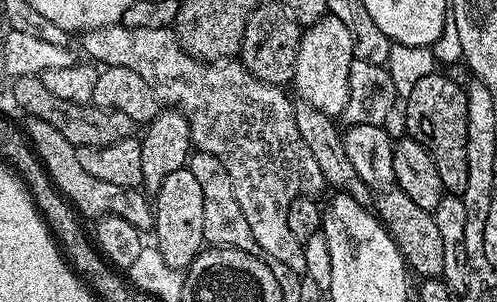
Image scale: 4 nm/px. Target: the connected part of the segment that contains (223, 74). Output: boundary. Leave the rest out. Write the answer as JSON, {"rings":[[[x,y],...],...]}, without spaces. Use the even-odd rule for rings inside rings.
{"rings":[[[123,24],[106,25],[100,29],[89,29],[82,34],[83,49],[88,53],[92,62],[98,63],[100,66],[106,67],[129,67],[129,71],[137,71],[137,75],[141,75],[141,79],[145,79],[145,83],[149,83],[149,87],[153,87],[153,95],[157,95],[157,99],[161,103],[168,106],[177,106],[178,112],[189,123],[189,131],[191,132],[192,146],[198,152],[212,153],[217,155],[217,159],[221,159],[221,163],[225,167],[225,171],[229,175],[229,179],[233,183],[233,195],[237,199],[237,207],[241,207],[241,215],[245,215],[245,219],[249,223],[249,228],[253,231],[253,239],[257,239],[257,245],[262,254],[265,254],[271,261],[281,262],[285,267],[297,274],[304,274],[307,269],[305,261],[304,242],[297,239],[297,235],[293,235],[293,231],[289,231],[289,207],[292,201],[296,200],[299,189],[299,180],[303,177],[303,169],[309,171],[317,170],[317,159],[313,159],[313,151],[309,151],[309,147],[305,147],[305,139],[301,139],[301,131],[297,129],[297,119],[295,118],[295,107],[292,98],[287,98],[282,88],[278,85],[270,85],[261,79],[257,79],[243,65],[242,60],[228,59],[225,61],[198,61],[196,57],[191,57],[183,50],[177,40],[176,34],[171,29],[153,29],[151,27],[125,27]]]}

